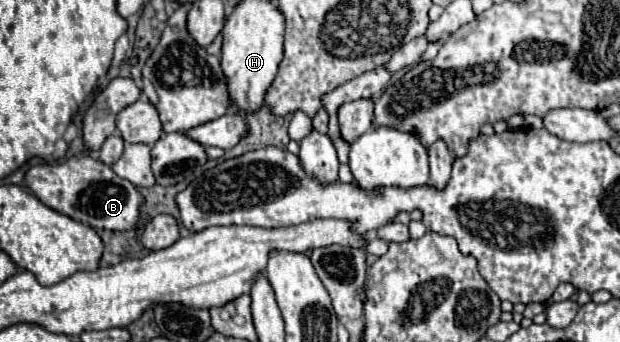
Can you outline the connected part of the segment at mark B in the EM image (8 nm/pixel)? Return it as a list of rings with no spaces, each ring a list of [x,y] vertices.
[[[84,155],[80,159],[70,157],[66,163],[60,165],[34,165],[26,171],[24,185],[46,207],[94,229],[128,231],[138,221],[138,207],[142,203],[138,189],[130,181],[118,177],[108,165],[92,159],[90,155]]]

